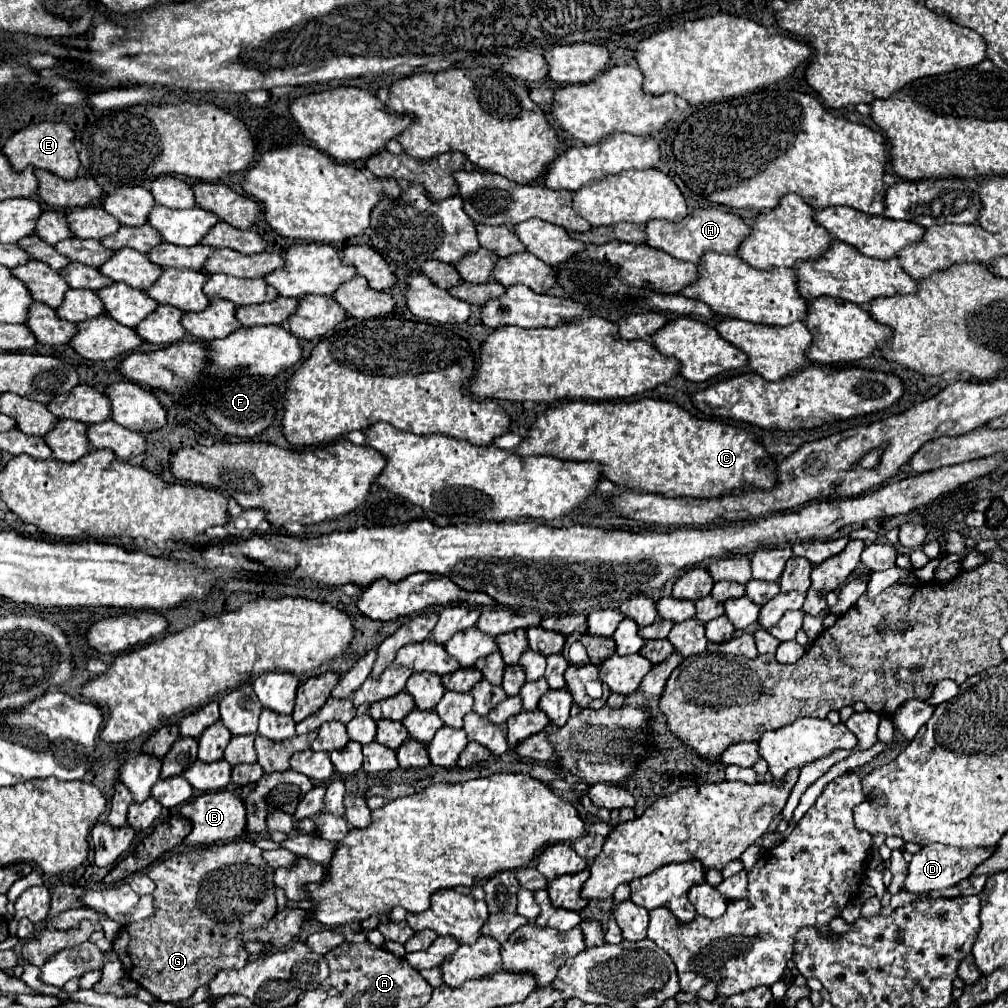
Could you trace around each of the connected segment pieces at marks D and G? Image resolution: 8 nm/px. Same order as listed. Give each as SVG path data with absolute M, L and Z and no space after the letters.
M930 844L930 846L924 846L920 852L916 852L912 856L912 862L908 864L908 876L904 880L904 886L902 890L906 892L912 892L916 896L924 896L932 890L946 890L946 888L952 888L956 886L958 882L962 882L964 878L968 878L974 868L978 864L982 864L990 854L994 852L994 848L978 848L978 850L968 850L968 852L962 852L958 848L952 848L952 846L942 846L942 844Z
M228 842L228 844L208 846L208 848L184 848L182 852L174 854L174 856L168 856L168 858L160 858L158 862L154 862L150 866L148 876L156 884L156 890L152 892L152 896L156 900L158 910L156 910L156 914L152 918L146 918L146 920L140 920L140 922L132 922L124 930L120 930L118 938L112 944L116 954L118 954L118 958L120 958L120 962L122 962L122 966L124 966L126 976L136 980L144 989L160 1000L164 1000L162 994L165 994L165 1000L172 1003L189 999L194 994L194 990L198 986L208 984L216 976L218 970L240 970L240 968L244 968L248 964L248 960L250 960L250 954L246 952L244 940L240 938L240 934L246 932L246 930L254 930L254 928L266 926L278 912L276 898L274 898L274 868L270 868L266 864L266 860L262 860L262 848L258 848L256 844L252 844L252 842Z

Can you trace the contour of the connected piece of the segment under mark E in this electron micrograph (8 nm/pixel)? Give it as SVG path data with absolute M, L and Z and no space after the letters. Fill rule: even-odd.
M40 122L36 126L26 126L26 128L18 130L14 136L10 136L8 142L4 144L2 152L10 158L10 164L16 170L24 170L26 166L34 166L34 168L50 170L52 174L56 174L60 178L74 180L78 176L78 168L80 168L78 150L74 148L74 140L76 140L76 134L68 124Z

